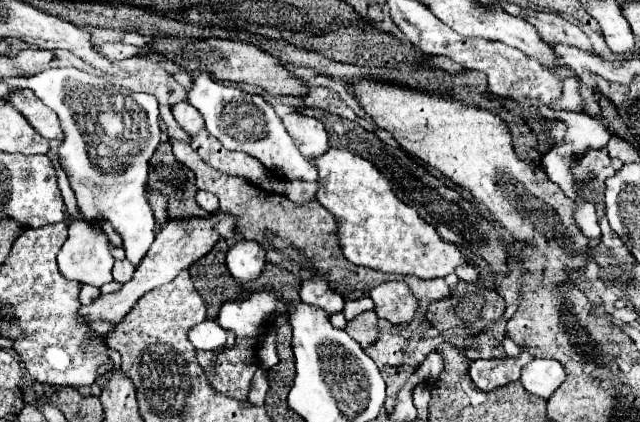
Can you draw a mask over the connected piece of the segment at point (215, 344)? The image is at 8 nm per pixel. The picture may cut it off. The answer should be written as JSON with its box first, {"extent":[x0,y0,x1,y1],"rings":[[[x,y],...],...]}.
{"extent":[189,319,227,349],"rings":[[[207,319],[195,327],[189,329],[189,341],[193,343],[195,349],[219,349],[227,341],[227,331],[221,329],[215,321]]]}

